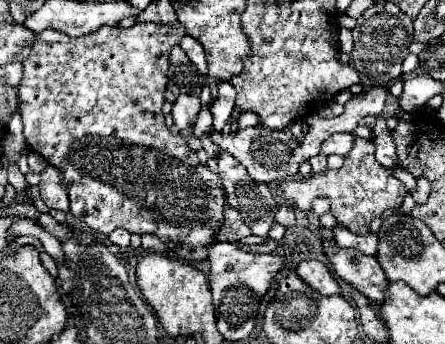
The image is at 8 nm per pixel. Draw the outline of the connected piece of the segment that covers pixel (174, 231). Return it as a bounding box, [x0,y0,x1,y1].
[20,22,226,262]

